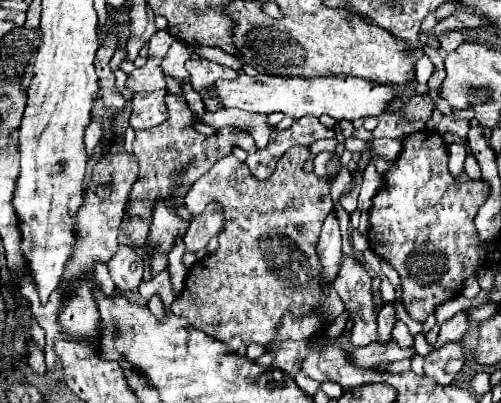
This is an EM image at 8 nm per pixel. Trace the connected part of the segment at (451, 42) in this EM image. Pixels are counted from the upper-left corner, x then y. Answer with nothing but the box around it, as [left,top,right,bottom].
[440,32,464,52]

